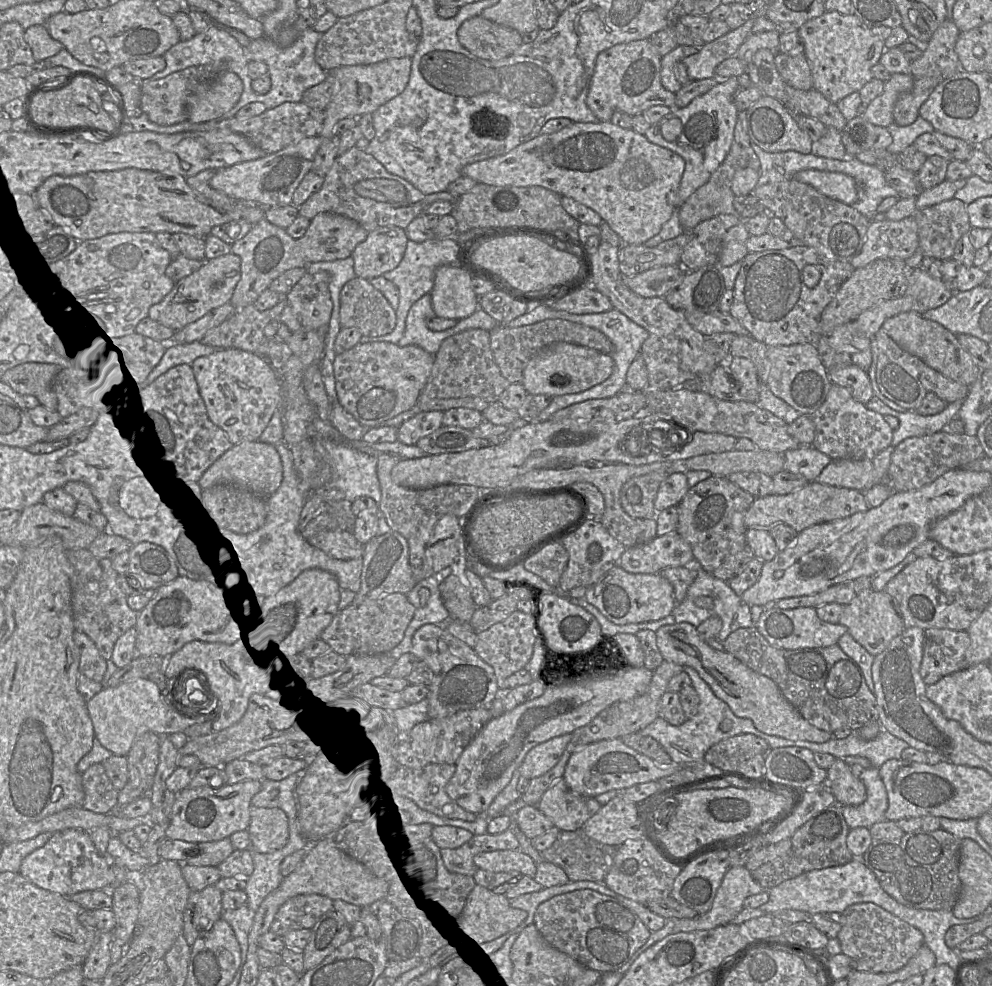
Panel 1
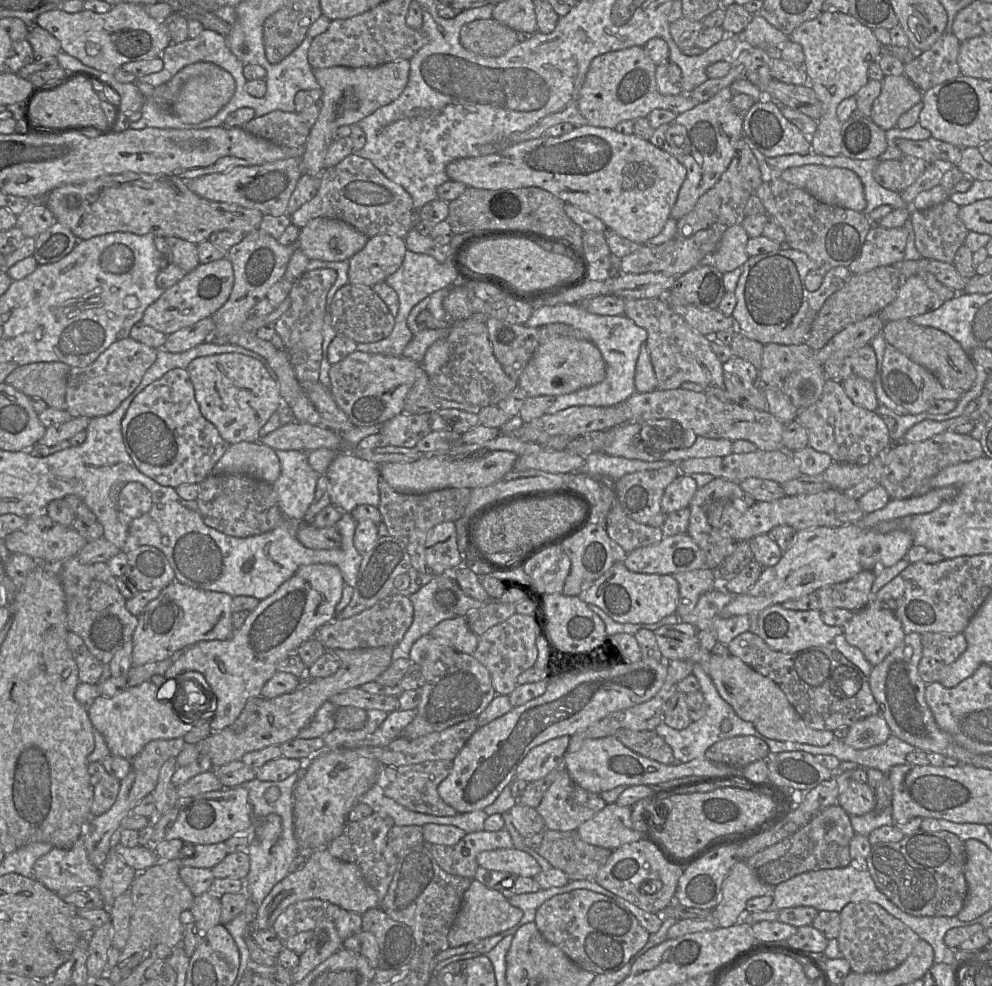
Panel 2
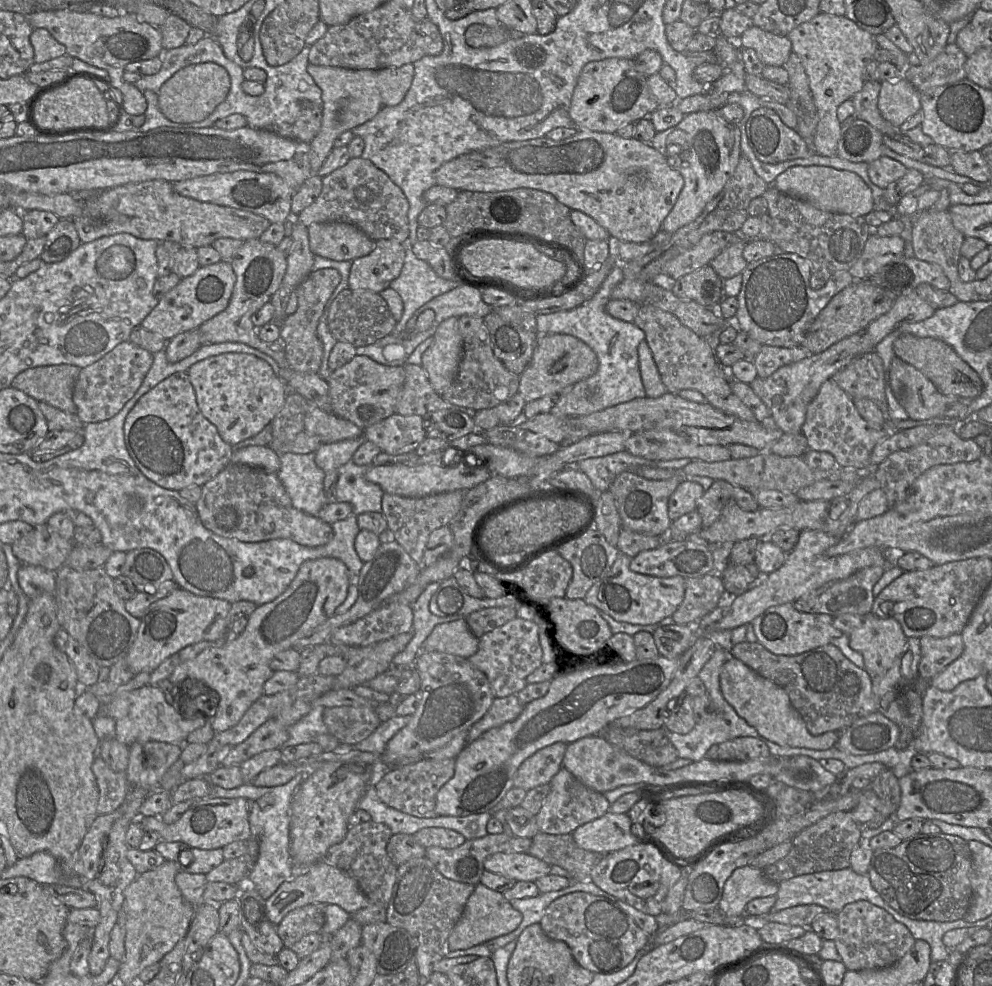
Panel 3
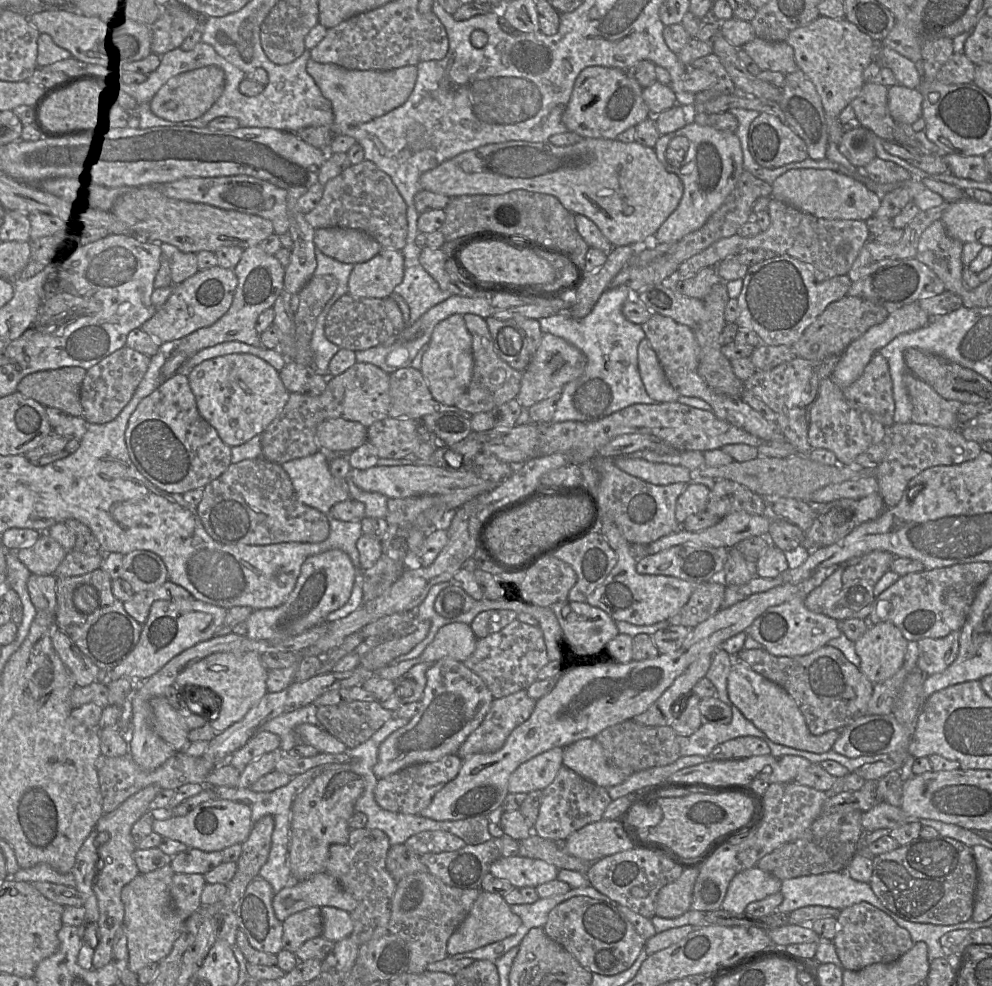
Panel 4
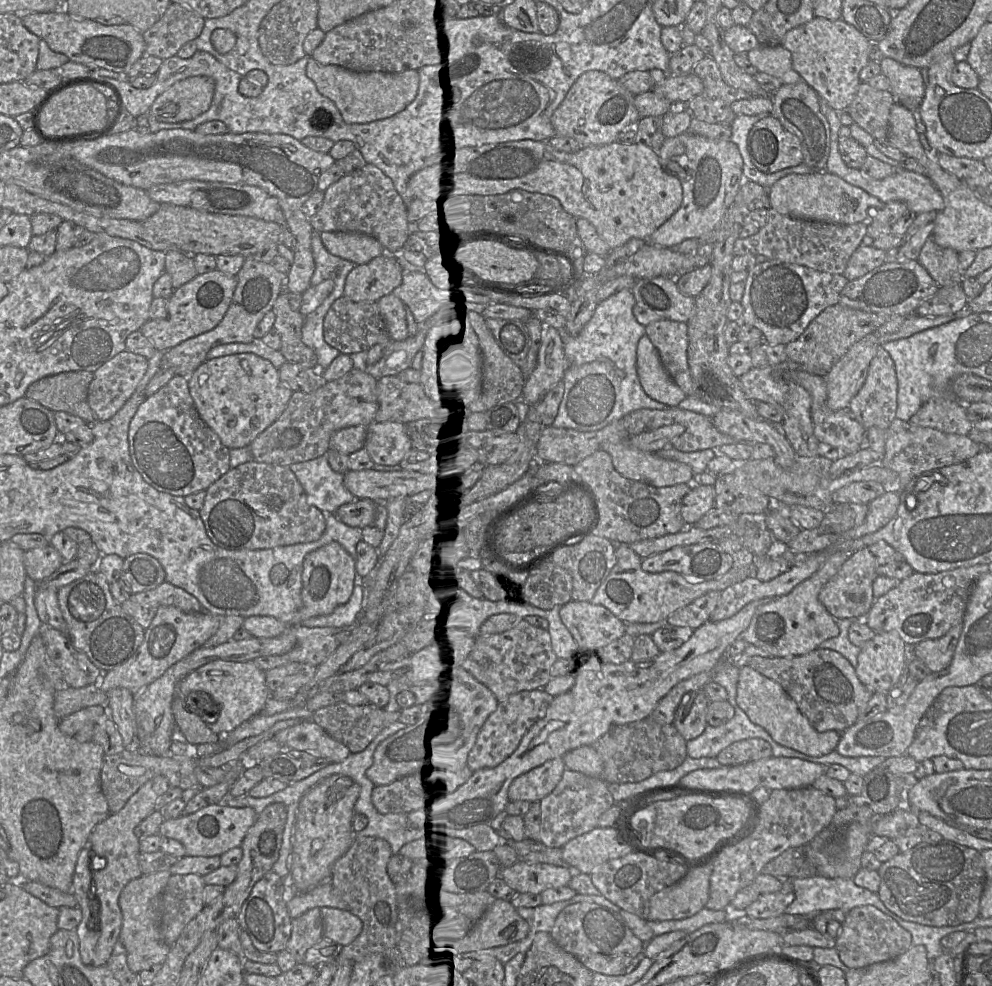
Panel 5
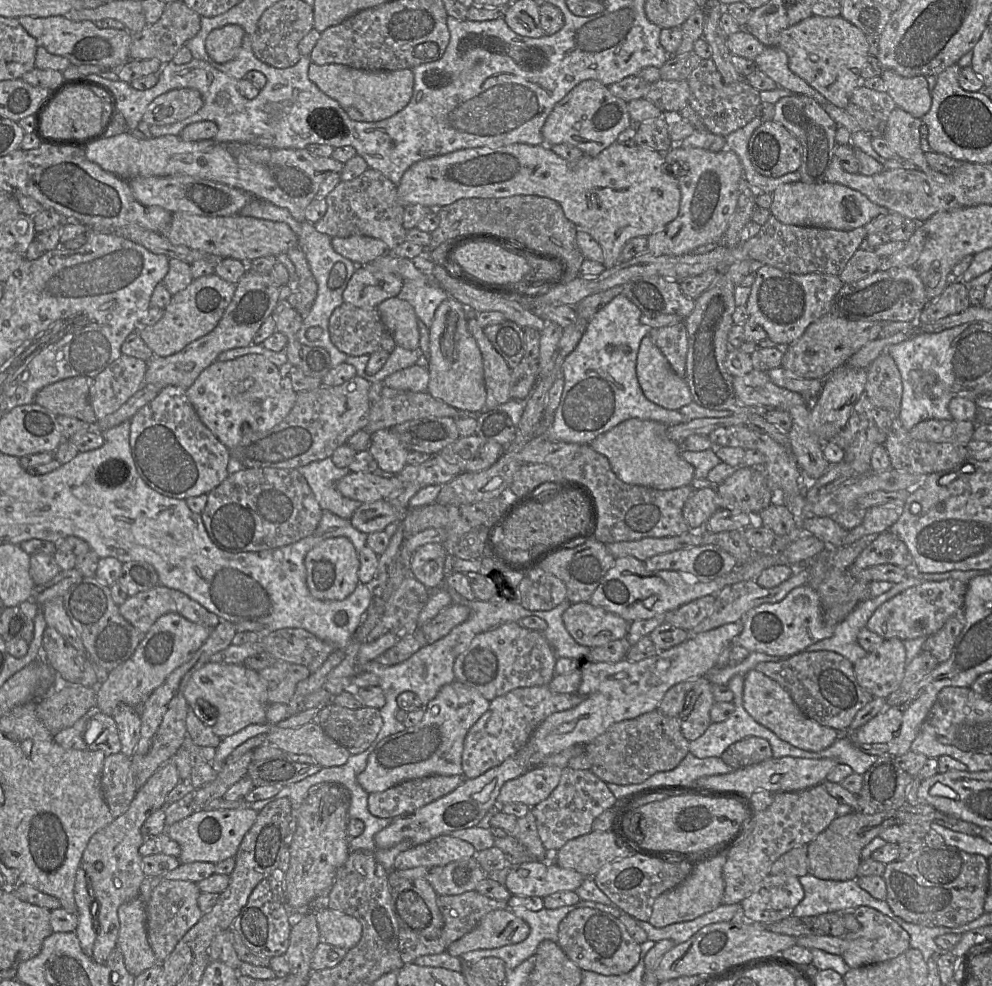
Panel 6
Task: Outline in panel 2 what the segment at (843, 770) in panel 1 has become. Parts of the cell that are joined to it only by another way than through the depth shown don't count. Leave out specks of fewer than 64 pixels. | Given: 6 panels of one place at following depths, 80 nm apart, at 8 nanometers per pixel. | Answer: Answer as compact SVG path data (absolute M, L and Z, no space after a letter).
M851 770L834 773L839 785L838 805L850 816L864 815L875 809L876 795L867 783L853 780Z

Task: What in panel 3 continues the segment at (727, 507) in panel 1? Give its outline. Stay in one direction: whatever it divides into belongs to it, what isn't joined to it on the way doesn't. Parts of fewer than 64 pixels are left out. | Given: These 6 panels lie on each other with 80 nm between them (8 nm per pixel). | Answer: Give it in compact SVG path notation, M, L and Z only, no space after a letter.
M715 480L704 492L696 508L702 518L702 528L711 526L729 501L736 502L746 511L755 511L760 507L749 490L724 480Z

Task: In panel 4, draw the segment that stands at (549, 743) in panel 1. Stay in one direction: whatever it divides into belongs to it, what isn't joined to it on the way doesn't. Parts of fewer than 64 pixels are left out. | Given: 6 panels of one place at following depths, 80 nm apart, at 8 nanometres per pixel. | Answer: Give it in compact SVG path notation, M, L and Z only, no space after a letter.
M554 747L527 760L511 774L509 793L529 793L544 790L563 766L564 748Z

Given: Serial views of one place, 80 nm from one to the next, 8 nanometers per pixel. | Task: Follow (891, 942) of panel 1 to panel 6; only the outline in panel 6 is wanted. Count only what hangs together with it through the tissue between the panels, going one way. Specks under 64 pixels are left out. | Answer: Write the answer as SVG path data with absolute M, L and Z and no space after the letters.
M861 906L853 911L853 915L860 924L856 932L846 932L846 950L842 959L851 968L859 968L896 958L910 948L909 934L893 919L883 913L866 906Z

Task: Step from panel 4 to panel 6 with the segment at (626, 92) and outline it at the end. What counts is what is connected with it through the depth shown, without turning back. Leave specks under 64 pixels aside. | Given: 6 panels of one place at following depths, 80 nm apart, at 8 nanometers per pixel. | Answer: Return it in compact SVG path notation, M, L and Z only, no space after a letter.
M585 80L576 85L553 108L542 127L542 135L546 146L570 144L579 148L584 155L596 156L616 142L618 135L632 126L628 103L611 94L608 87L597 80Z

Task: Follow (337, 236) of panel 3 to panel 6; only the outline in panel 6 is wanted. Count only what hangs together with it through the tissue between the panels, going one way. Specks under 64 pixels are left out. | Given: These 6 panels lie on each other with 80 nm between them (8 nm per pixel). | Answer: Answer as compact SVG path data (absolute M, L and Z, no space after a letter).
M369 236L331 237L333 249L340 255L363 266L386 255L388 246L379 239Z

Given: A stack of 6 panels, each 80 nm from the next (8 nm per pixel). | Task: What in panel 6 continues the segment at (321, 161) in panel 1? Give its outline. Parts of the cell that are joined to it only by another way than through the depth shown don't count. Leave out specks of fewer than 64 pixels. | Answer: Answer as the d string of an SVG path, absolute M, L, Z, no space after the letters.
M311 62L308 77L324 94L336 100L352 120L361 122L375 122L395 115L410 102L414 88L414 74L411 69L362 70L342 64L317 65Z

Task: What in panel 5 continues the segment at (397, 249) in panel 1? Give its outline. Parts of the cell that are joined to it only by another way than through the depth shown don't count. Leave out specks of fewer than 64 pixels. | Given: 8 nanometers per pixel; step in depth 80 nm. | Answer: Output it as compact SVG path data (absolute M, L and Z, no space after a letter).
M388 252L366 264L356 265L346 277L344 297L354 302L377 302L402 283L403 267Z

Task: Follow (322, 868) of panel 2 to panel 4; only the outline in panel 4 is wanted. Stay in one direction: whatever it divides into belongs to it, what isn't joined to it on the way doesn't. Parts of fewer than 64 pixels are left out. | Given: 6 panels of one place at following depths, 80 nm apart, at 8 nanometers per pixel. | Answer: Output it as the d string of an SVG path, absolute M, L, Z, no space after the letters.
M326 871L302 881L292 881L273 897L275 916L281 922L311 907L334 907L351 913L357 901Z

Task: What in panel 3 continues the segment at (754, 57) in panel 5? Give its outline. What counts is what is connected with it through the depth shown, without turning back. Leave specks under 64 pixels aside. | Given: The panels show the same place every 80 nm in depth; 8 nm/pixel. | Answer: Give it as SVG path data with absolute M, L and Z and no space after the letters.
M753 25L739 38L743 48L753 49L765 66L781 66L792 53L787 36L778 36Z

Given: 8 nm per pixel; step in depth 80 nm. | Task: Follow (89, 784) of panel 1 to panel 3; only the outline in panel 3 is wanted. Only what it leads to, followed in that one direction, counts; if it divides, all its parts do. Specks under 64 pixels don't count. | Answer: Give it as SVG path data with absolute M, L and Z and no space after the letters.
M100 756L92 764L98 790L98 815L110 814L117 810L127 799L131 786L126 772L113 771Z

